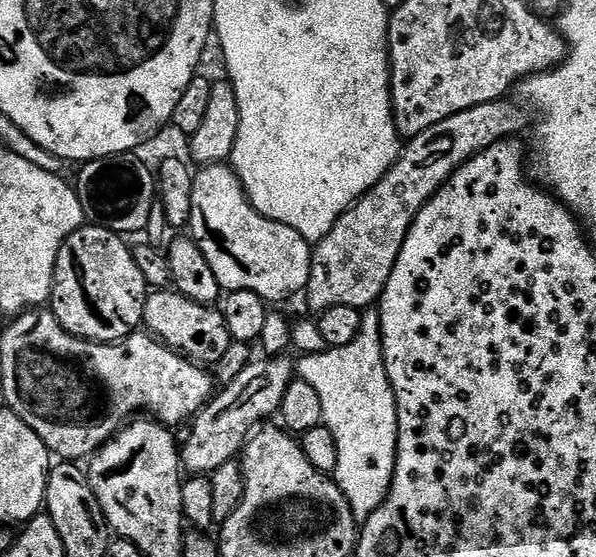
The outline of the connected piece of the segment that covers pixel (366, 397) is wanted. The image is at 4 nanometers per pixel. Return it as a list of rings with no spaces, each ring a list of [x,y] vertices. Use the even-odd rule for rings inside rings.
[[[370,310],[363,315],[360,334],[356,334],[356,338],[348,342],[348,346],[327,347],[320,354],[303,355],[301,359],[296,364],[297,379],[308,382],[308,386],[315,388],[316,394],[320,394],[320,403],[324,405],[323,425],[332,430],[332,438],[336,438],[340,450],[332,479],[348,498],[354,517],[359,522],[364,522],[384,503],[390,493],[390,484],[394,480],[394,463],[398,457],[398,403],[384,366],[382,329],[378,323],[377,311]]]

